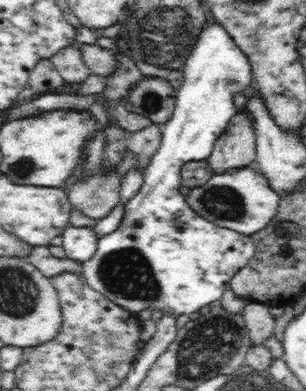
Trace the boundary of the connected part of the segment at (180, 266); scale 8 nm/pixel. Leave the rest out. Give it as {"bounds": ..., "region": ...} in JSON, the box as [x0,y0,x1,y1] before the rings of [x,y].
{"bounds":[83,20,256,316],"region":[[[215,20],[205,23],[195,41],[195,49],[187,55],[183,66],[183,82],[176,90],[176,104],[171,120],[161,125],[162,139],[151,157],[151,163],[143,171],[144,181],[139,193],[128,200],[122,221],[117,231],[99,238],[94,257],[83,262],[83,275],[86,282],[109,301],[126,308],[127,311],[159,311],[161,315],[196,316],[206,310],[212,301],[221,299],[223,291],[230,289],[231,280],[236,273],[245,268],[253,258],[256,247],[251,236],[217,227],[195,213],[177,191],[182,185],[179,170],[187,162],[207,160],[219,134],[227,129],[231,117],[242,109],[235,105],[235,95],[244,93],[253,86],[252,67],[243,51],[236,46],[234,39],[225,27]]]}

